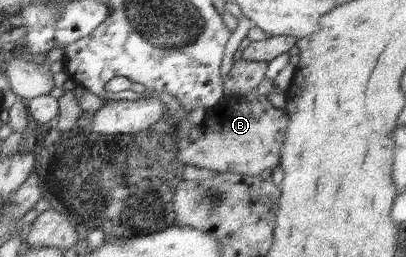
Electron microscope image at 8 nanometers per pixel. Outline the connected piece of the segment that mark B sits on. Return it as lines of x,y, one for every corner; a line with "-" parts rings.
256,89
243,96
224,96
219,104
207,108
205,119
200,124
201,135
179,147
176,159
200,169
257,177
263,171
280,165
288,123
287,112
273,106
266,95
256,95

